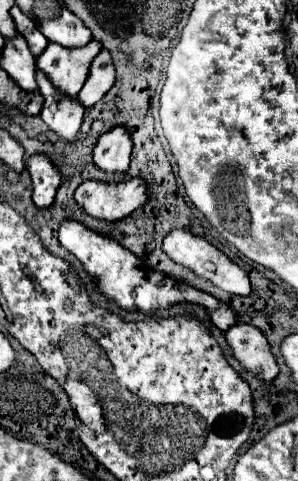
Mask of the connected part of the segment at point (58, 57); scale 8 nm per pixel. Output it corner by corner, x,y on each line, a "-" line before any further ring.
96,40
82,48
64,48
60,44
48,44
48,48
38,58
38,68
48,76
48,80
58,92
74,98
86,82
88,68
100,48
102,46

